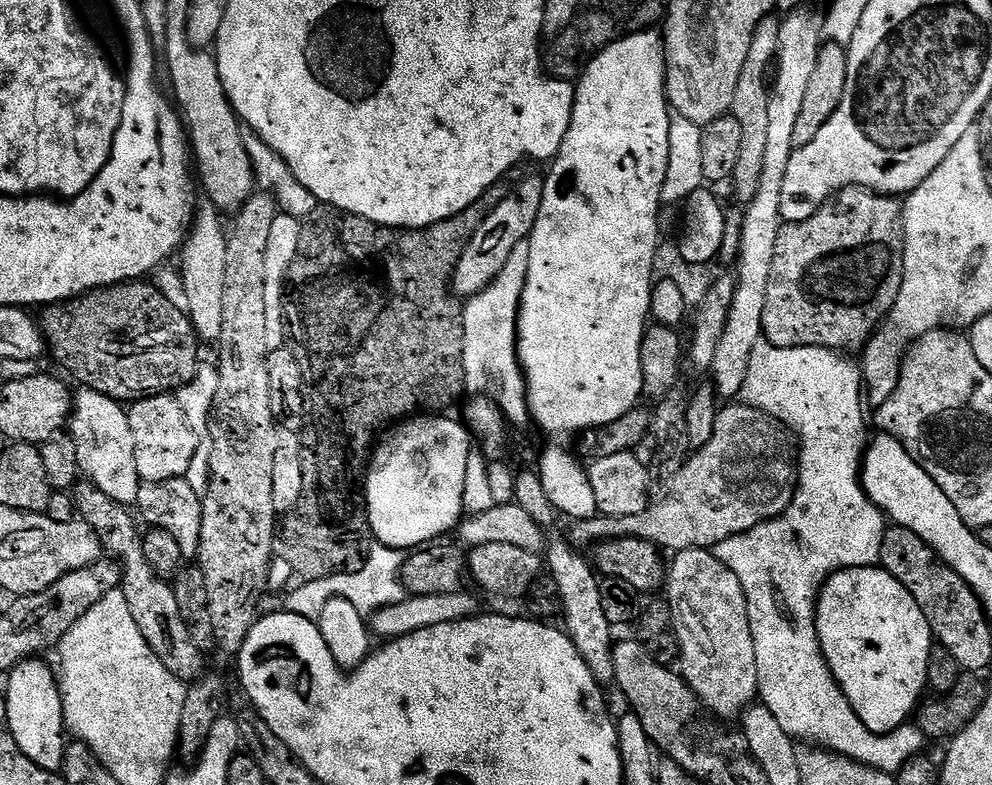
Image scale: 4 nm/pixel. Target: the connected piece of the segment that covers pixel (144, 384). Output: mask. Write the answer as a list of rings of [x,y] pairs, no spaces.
[[[129,282],[109,288],[96,288],[72,300],[50,304],[38,316],[47,351],[89,392],[106,394],[121,402],[145,400],[185,388],[201,367],[201,341],[192,329],[187,311],[179,309],[159,292],[152,282]]]

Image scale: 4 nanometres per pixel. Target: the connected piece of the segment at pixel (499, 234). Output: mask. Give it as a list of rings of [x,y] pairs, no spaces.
[[[538,175],[528,176],[497,208],[493,207],[488,217],[478,226],[474,238],[466,246],[462,258],[452,276],[452,291],[457,297],[471,298],[486,290],[502,274],[502,266],[510,254],[514,254],[514,246],[531,236],[538,222],[538,210],[542,210],[542,194],[544,193],[543,179]]]

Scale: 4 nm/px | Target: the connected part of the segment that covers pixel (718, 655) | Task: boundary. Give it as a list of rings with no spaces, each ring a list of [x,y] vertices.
[[[688,548],[671,558],[666,568],[666,599],[672,607],[672,631],[680,643],[679,671],[717,721],[739,721],[760,691],[742,582],[730,566],[718,562],[715,551]]]

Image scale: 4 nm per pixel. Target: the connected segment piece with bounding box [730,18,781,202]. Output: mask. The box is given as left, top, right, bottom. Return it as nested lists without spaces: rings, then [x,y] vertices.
[[[769,18],[754,30],[754,38],[750,42],[750,54],[746,54],[746,66],[742,66],[742,75],[738,78],[738,90],[734,90],[731,116],[742,126],[742,154],[738,154],[738,166],[734,166],[730,177],[736,183],[736,196],[741,202],[754,198],[758,178],[762,174],[762,154],[766,154],[766,138],[768,136],[768,93],[770,91],[770,69],[773,67],[778,50],[778,34],[781,21]]]

